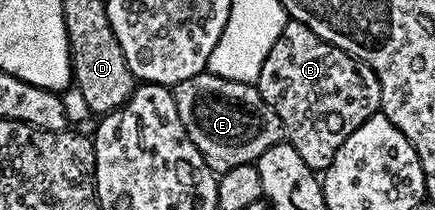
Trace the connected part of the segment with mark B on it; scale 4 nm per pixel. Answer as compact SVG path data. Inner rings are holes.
M289 19L284 26L284 33L274 42L270 54L266 54L266 62L260 71L258 87L262 98L278 114L283 131L286 133L287 143L298 150L302 162L314 170L323 170L330 166L338 146L362 126L372 116L380 112L380 83L361 60L356 60L341 48L335 48L330 42L318 38L314 30L297 20Z

